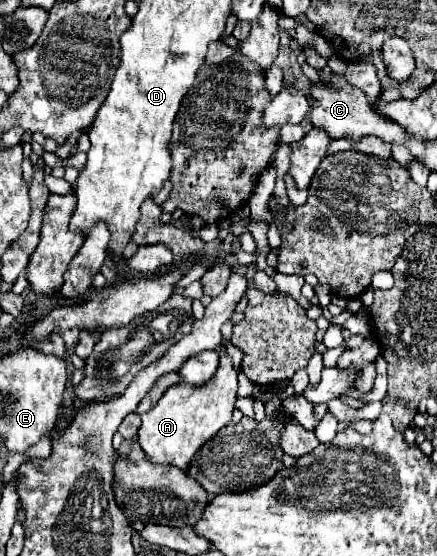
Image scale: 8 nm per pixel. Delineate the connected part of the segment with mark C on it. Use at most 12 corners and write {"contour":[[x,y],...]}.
{"contour":[[312,84],[310,124],[330,138],[412,138],[358,88]]}

